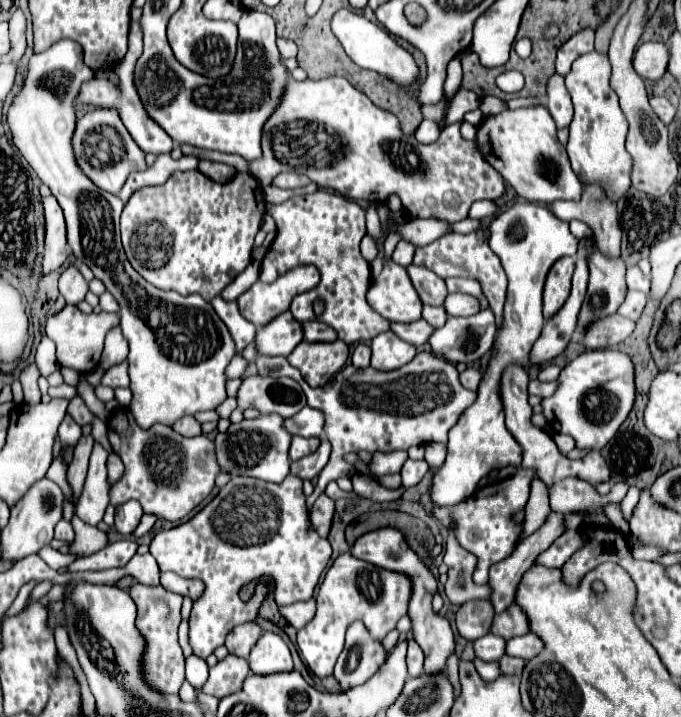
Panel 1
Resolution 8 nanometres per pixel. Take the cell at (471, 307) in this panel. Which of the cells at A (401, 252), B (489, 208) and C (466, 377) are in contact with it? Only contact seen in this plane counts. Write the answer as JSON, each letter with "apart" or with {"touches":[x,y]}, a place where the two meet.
{"A":"apart","B":"apart","C":"apart"}

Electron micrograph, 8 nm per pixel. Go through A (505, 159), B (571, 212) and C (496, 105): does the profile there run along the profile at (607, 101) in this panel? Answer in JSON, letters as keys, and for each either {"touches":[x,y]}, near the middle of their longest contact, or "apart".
{"A":{"touches":[571,167]},"B":{"touches":[602,190]},"C":"apart"}

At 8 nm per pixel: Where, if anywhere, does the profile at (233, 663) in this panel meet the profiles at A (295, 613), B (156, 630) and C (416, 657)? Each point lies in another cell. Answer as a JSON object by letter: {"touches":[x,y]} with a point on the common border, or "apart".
{"A":"apart","B":"apart","C":"apart"}

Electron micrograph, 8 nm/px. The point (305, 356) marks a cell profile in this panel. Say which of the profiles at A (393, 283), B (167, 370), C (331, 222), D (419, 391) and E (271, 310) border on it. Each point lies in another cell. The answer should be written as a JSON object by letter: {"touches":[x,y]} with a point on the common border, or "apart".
{"A":"apart","B":"apart","C":{"touches":[343,341]},"D":{"touches":[303,377]},"E":"apart"}

